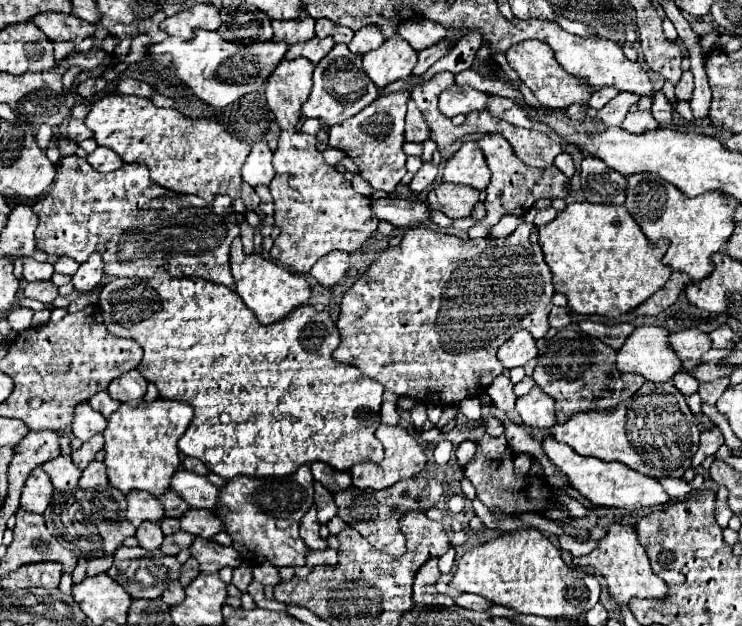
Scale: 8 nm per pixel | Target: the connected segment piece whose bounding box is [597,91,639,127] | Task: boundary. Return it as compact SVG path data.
M619 93L619 95L615 95L603 109L599 109L597 111L597 115L599 115L599 119L603 119L605 123L611 123L611 127L617 127L619 123L623 123L623 119L625 119L625 115L629 113L629 107L633 105L633 103L637 103L639 101L639 95L635 95L635 93Z

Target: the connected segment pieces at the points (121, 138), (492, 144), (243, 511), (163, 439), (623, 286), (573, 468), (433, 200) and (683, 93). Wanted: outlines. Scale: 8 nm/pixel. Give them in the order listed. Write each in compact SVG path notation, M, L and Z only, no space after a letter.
M109 91L101 95L97 101L93 101L91 111L85 117L85 125L95 133L95 141L103 147L113 149L121 155L125 163L145 163L151 171L151 179L159 183L161 187L167 187L175 193L191 193L203 197L207 203L221 193L229 195L231 199L243 199L247 209L259 207L259 197L251 185L247 185L241 179L241 167L249 155L249 145L229 135L215 119L191 119L179 113L177 109L161 109L155 107L151 99L135 97L135 95L121 95L115 91Z
M487 135L483 139L479 139L479 145L485 153L485 159L487 159L487 165L491 169L491 183L487 185L485 193L487 193L487 199L485 199L485 209L487 209L487 215L477 221L471 229L469 229L469 237L471 239L477 239L477 237L487 237L487 231L489 227L493 227L499 217L503 215L517 215L517 217L523 217L539 199L565 199L567 193L565 193L565 183L569 181L557 167L549 167L549 169L535 169L535 167L527 167L513 151L513 147L509 145L509 141L501 135Z
M309 465L299 467L285 477L245 477L239 475L219 489L219 505L213 513L223 519L225 531L233 539L233 549L239 551L247 565L271 563L275 567L305 565L307 545L299 537L299 521L307 507L313 505L313 475Z
M163 399L141 401L137 407L129 403L121 403L117 411L111 413L107 421L105 437L105 467L109 475L109 483L119 491L127 493L131 489L141 489L159 497L169 489L171 475L179 469L179 447L177 441L193 419L193 409L187 401L179 399Z
M571 203L551 223L539 227L539 243L553 273L555 291L563 293L569 307L581 315L629 313L661 289L671 275L671 267L663 263L667 241L651 243L623 205Z
M555 437L541 439L543 451L547 459L567 477L567 483L571 489L581 493L587 501L601 507L621 507L625 511L641 511L647 507L655 507L659 503L667 503L671 497L665 493L665 489L659 485L657 479L639 475L637 471L631 471L627 465L619 461L601 461L597 457L583 457L575 453L565 443L559 443Z
M439 183L427 193L427 205L433 211L441 211L451 219L469 217L473 205L479 201L479 193L473 187L457 183Z
M685 71L683 77L679 79L679 83L675 85L675 97L689 101L691 93L693 93L693 75L691 75L691 71Z

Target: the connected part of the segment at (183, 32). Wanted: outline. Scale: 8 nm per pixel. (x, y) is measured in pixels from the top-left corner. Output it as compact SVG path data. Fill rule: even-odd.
M201 3L195 5L193 9L187 9L179 15L167 17L161 23L161 29L171 35L171 37L181 37L181 39L193 39L193 33L197 29L209 29L209 31L217 31L221 25L219 19L219 11L209 5L209 3Z

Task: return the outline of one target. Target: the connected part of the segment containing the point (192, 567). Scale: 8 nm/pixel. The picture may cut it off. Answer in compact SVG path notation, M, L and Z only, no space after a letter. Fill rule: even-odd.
M189 557L189 559L183 563L183 567L181 567L179 583L181 583L181 585L187 585L187 583L197 575L197 573L199 573L199 563L195 563L195 559Z

